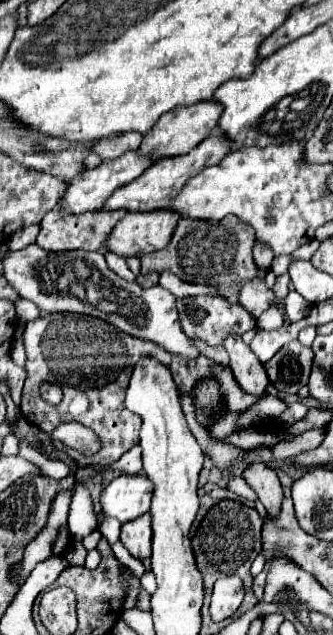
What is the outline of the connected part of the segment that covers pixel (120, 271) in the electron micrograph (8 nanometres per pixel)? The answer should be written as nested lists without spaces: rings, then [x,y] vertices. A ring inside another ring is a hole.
[[[103,249],[101,253],[105,255],[107,265],[109,265],[119,277],[123,277],[123,279],[127,279],[127,281],[135,281],[135,275],[129,271],[129,267],[127,267],[127,263],[125,263],[123,257],[119,257],[119,255],[115,255],[115,253],[107,251],[107,249]]]

